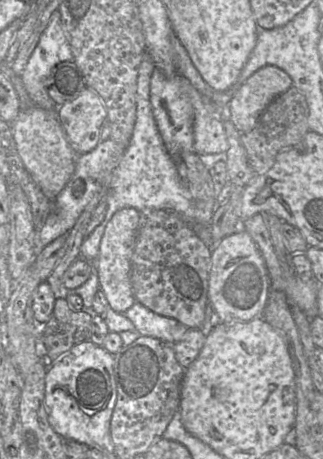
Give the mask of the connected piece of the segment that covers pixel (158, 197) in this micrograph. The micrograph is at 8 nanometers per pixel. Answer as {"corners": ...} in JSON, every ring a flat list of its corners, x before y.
{"corners":[[146,53,138,72,136,120,127,149,123,153,112,139,107,139,100,142,91,152,78,155,72,177,54,198,53,210,38,230,39,249,67,234,93,198,105,202,107,210,103,222,85,237,81,244,80,256,89,262,98,257,100,242,108,222,115,212,124,208,135,208,139,212,169,210,179,215,191,227,210,225,217,207,217,199,200,201,192,196,159,133,150,102,150,80,155,68]]}

